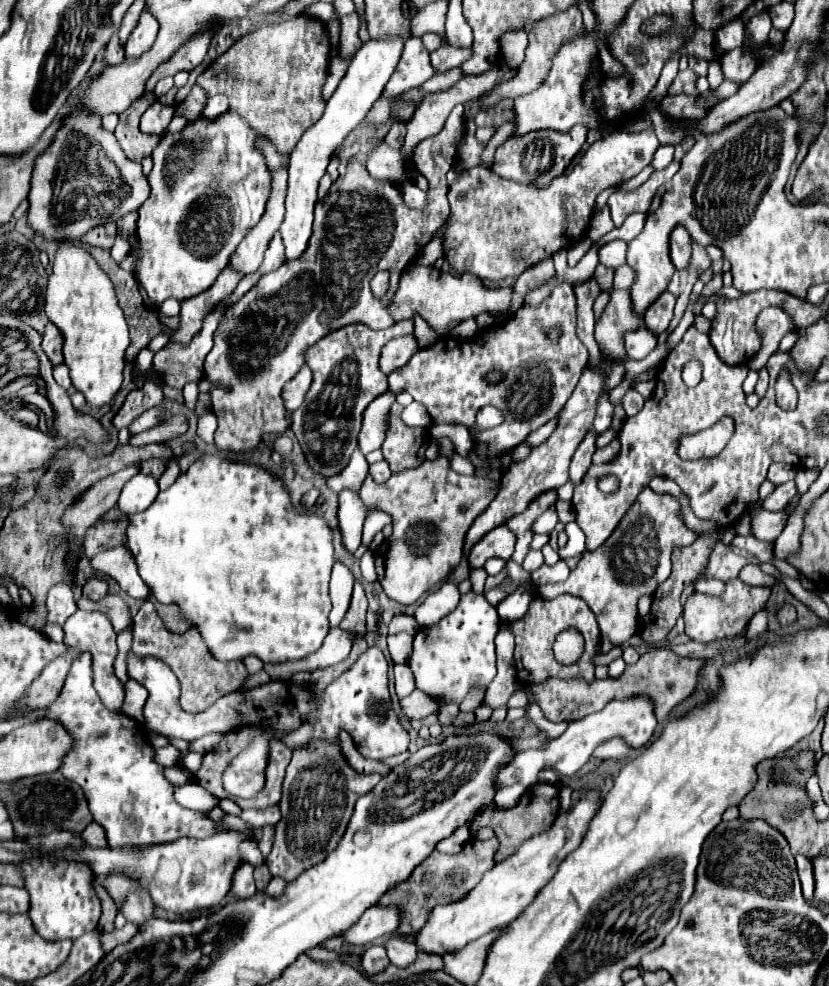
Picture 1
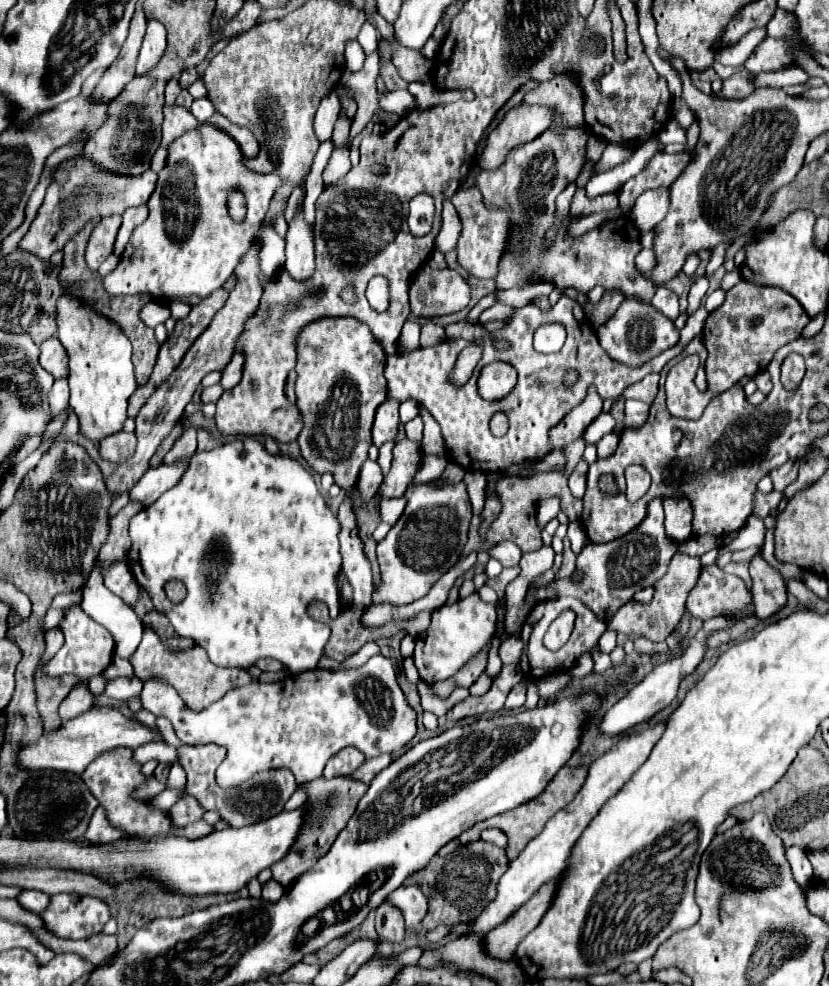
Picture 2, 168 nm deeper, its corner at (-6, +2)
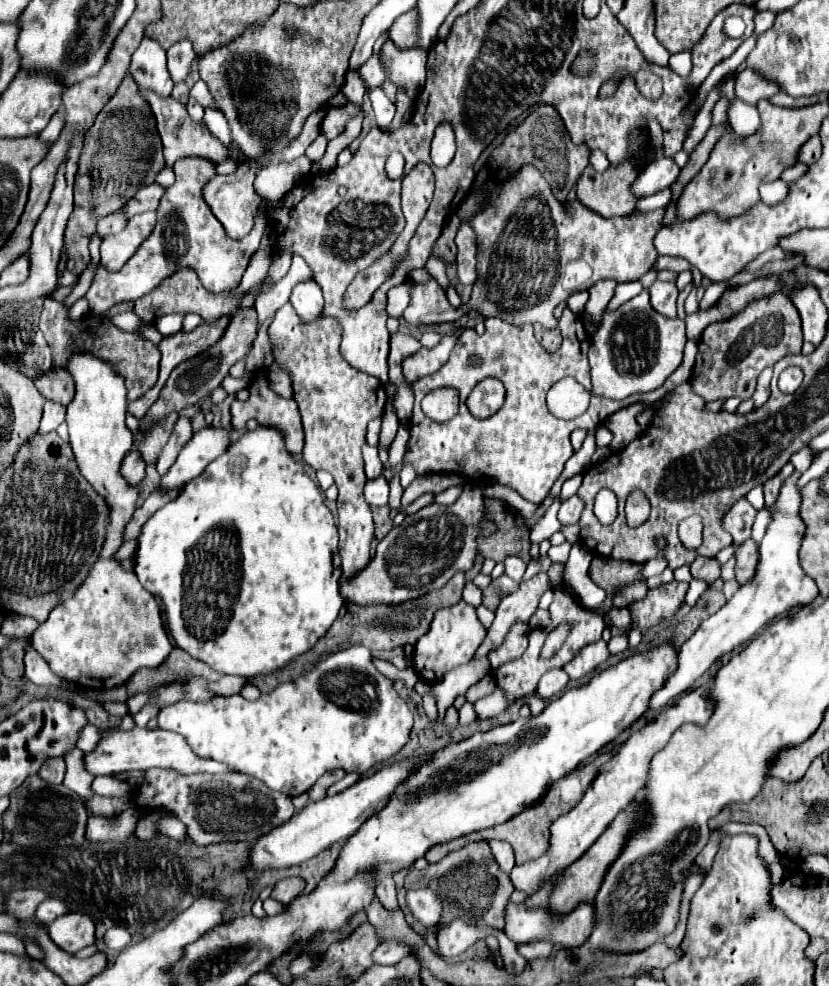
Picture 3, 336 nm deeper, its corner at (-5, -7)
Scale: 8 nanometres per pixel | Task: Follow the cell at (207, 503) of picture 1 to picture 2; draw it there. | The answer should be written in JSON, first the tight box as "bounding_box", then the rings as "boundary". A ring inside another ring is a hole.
{"bounding_box":[128,437,342,675],"boundary":[[[240,437],[232,443],[216,447],[212,451],[196,453],[192,457],[188,469],[186,469],[186,473],[182,475],[182,479],[174,485],[174,489],[168,489],[156,501],[156,505],[148,505],[138,515],[132,517],[132,521],[130,521],[132,547],[128,551],[128,567],[134,573],[138,585],[150,595],[154,607],[170,619],[174,631],[178,635],[190,637],[190,639],[194,639],[194,643],[202,645],[208,651],[208,657],[210,657],[212,663],[216,663],[220,667],[244,667],[244,669],[248,669],[250,659],[270,657],[270,659],[278,659],[280,663],[284,663],[288,667],[291,674],[297,675],[318,667],[318,661],[322,659],[324,647],[330,639],[330,625],[318,623],[318,621],[314,621],[306,615],[308,603],[312,599],[324,601],[330,607],[330,617],[332,619],[336,619],[338,613],[340,613],[340,595],[338,595],[338,587],[336,587],[336,577],[338,577],[340,567],[342,567],[342,559],[340,559],[340,551],[338,551],[338,529],[340,529],[340,525],[336,521],[336,515],[330,511],[328,503],[324,501],[320,491],[316,489],[316,483],[310,477],[310,473],[296,459],[290,459],[282,453],[270,455],[258,439]],[[170,579],[180,579],[188,589],[188,595],[180,605],[174,605],[164,593],[164,585]]]}

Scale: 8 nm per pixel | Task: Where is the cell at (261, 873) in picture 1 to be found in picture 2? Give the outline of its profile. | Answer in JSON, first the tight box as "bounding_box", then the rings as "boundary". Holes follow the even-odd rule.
{"bounding_box":[262,879,284,901],"boundary":[[[270,879],[270,881],[266,881],[266,883],[262,885],[262,897],[264,897],[266,901],[276,901],[278,897],[282,897],[282,893],[284,893],[282,885],[278,885],[274,879]]]}

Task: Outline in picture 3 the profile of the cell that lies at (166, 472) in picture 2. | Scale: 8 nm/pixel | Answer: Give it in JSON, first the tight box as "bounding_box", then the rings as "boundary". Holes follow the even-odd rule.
{"bounding_box":[163,426,229,488],"boundary":[[[207,426],[193,432],[191,440],[179,452],[175,464],[163,476],[163,488],[181,488],[189,480],[197,478],[209,462],[219,458],[229,446],[229,430]]]}

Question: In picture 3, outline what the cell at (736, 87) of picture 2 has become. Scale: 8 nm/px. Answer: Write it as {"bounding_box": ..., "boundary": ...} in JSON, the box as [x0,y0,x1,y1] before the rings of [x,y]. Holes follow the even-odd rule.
{"bounding_box":[737,68,781,104],"boundary":[[[745,68],[743,72],[737,74],[737,98],[749,104],[757,104],[763,98],[771,98],[773,94],[777,94],[781,88],[767,80],[763,74]]]}

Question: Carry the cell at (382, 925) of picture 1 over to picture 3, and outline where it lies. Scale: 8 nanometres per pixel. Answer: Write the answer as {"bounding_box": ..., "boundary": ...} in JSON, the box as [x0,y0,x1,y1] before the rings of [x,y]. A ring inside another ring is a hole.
{"bounding_box":[407,888,441,928],"boundary":[[[431,888],[407,892],[407,906],[413,916],[427,928],[437,928],[441,922],[441,898]]]}

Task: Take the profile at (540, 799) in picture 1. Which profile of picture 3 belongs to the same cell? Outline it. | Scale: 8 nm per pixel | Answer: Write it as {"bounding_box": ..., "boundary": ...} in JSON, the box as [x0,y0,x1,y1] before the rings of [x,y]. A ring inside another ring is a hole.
{"bounding_box":[423,748,617,864],"boundary":[[[613,748],[609,754],[605,754],[605,756],[601,756],[601,758],[593,758],[589,764],[585,764],[585,768],[577,768],[577,770],[573,770],[571,774],[563,776],[561,780],[553,782],[553,784],[547,788],[547,792],[543,794],[543,798],[541,798],[535,806],[525,808],[523,812],[519,812],[517,816],[513,816],[509,822],[503,822],[503,824],[493,826],[493,828],[489,828],[489,830],[473,832],[473,834],[469,834],[469,836],[461,836],[461,838],[457,838],[457,840],[449,840],[449,842],[443,842],[443,844],[435,844],[431,850],[427,850],[427,854],[425,854],[423,858],[425,858],[429,864],[435,864],[435,862],[439,862],[441,858],[445,858],[445,854],[449,854],[449,852],[453,852],[453,850],[459,850],[461,846],[465,846],[465,844],[469,844],[469,842],[473,842],[473,840],[505,840],[505,842],[509,842],[509,844],[513,846],[517,864],[525,864],[525,862],[529,862],[529,860],[537,860],[537,858],[539,858],[541,854],[545,854],[545,850],[549,848],[549,826],[551,826],[561,814],[569,812],[569,810],[581,800],[581,796],[585,794],[585,790],[589,788],[589,784],[595,780],[599,768],[607,762],[607,758],[611,758],[611,756],[615,754],[615,750],[617,750],[617,748]]]}

